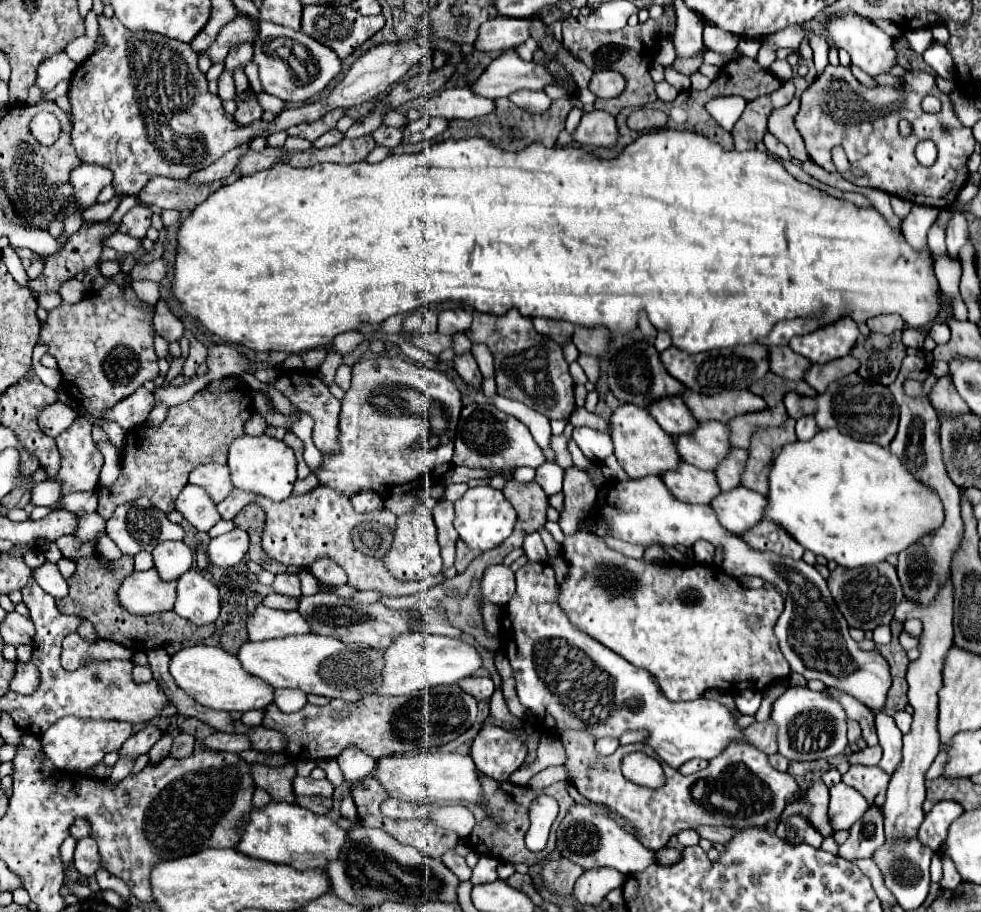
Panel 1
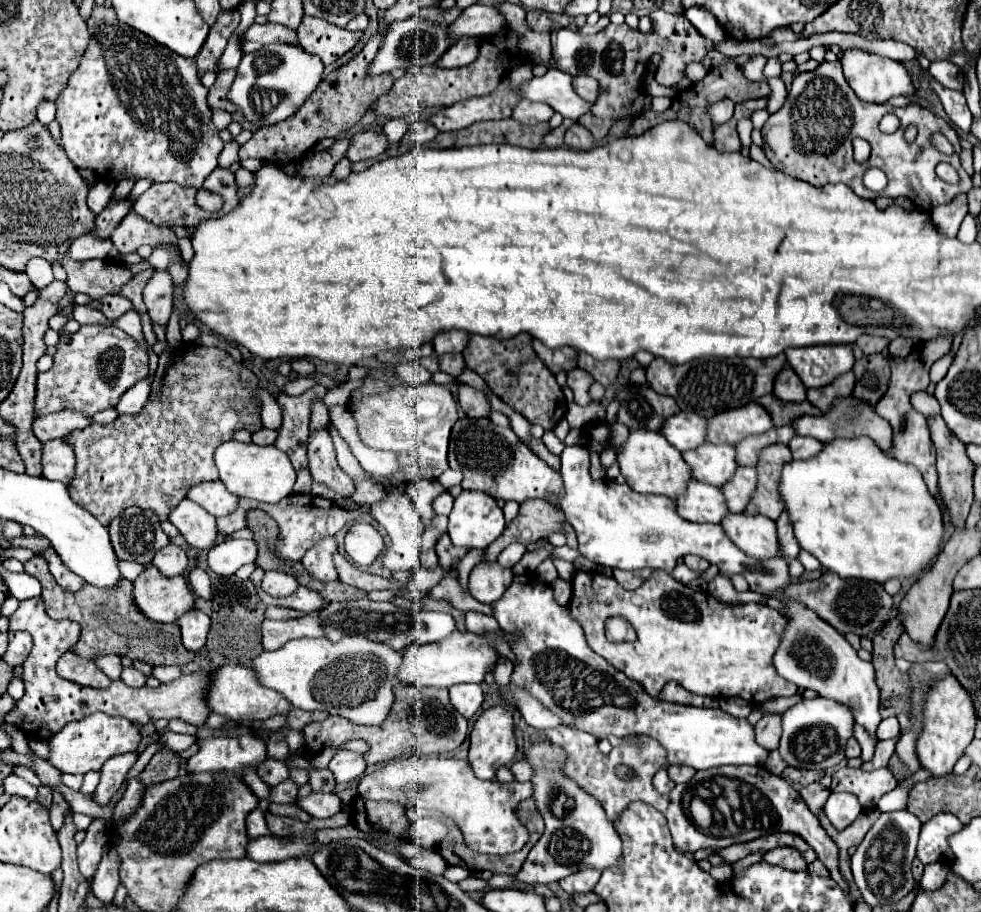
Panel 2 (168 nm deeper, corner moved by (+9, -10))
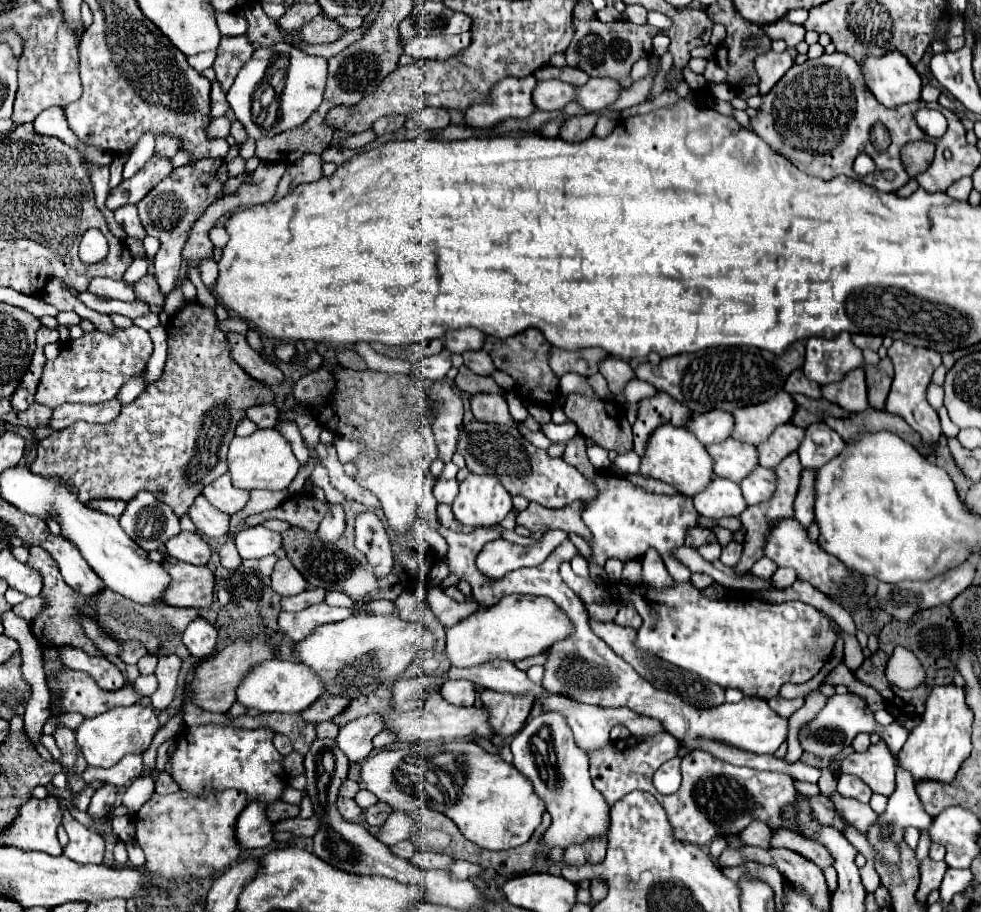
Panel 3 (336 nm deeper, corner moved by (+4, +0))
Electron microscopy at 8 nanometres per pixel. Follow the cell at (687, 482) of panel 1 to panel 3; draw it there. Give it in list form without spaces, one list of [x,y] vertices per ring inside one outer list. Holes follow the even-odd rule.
[[[714,478],[706,490],[694,496],[694,508],[700,516],[718,520],[722,516],[740,516],[746,510],[746,502],[738,484],[726,478]]]

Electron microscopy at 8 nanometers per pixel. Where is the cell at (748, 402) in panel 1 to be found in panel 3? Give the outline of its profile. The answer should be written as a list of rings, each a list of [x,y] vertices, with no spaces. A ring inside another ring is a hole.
[[[778,392],[774,398],[746,406],[742,410],[734,410],[734,430],[732,438],[748,444],[760,444],[764,442],[772,430],[780,424],[790,422],[790,416],[794,412],[794,400],[788,392]]]

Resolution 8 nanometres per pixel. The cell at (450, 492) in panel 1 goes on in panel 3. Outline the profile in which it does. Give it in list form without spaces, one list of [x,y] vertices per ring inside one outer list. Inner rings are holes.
[[[438,480],[434,486],[434,498],[438,504],[452,504],[458,496],[458,480]]]

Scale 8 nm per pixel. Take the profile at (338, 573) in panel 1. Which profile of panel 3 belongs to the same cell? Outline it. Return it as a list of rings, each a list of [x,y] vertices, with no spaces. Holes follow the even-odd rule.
[[[330,504],[330,512],[320,522],[316,534],[322,542],[336,542],[344,534],[344,510],[340,504]]]

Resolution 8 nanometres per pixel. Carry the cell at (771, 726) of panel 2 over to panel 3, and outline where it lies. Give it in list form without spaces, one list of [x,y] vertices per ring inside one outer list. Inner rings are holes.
[[[776,696],[776,698],[772,698],[772,700],[768,700],[768,706],[778,714],[778,716],[782,716],[782,718],[790,718],[800,706],[804,704],[804,698],[794,698],[794,700],[786,700],[786,698],[780,698],[780,696]]]

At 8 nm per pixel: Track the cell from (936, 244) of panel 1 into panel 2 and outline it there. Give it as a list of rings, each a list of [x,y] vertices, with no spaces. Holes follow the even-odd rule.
[[[937,338],[931,342],[925,342],[919,346],[919,350],[915,350],[913,354],[909,354],[907,358],[891,358],[891,382],[889,382],[889,390],[885,392],[885,396],[877,402],[875,410],[879,416],[883,416],[891,428],[893,428],[893,448],[891,448],[891,456],[913,464],[919,468],[919,472],[923,474],[923,480],[929,488],[931,494],[937,492],[937,470],[935,470],[935,448],[933,442],[929,438],[929,426],[927,426],[927,418],[923,414],[919,414],[909,398],[913,392],[925,390],[929,386],[929,368],[935,360],[939,360],[941,356],[945,356],[951,348],[951,340],[947,338]]]

